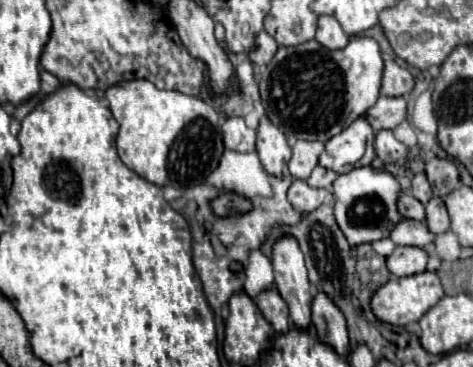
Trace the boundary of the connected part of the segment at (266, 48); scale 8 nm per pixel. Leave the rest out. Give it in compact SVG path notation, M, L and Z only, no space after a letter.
M260 32L260 36L256 36L256 48L248 54L248 58L256 64L256 66L266 66L274 54L278 50L276 40L272 40L272 36L268 36L268 32Z

